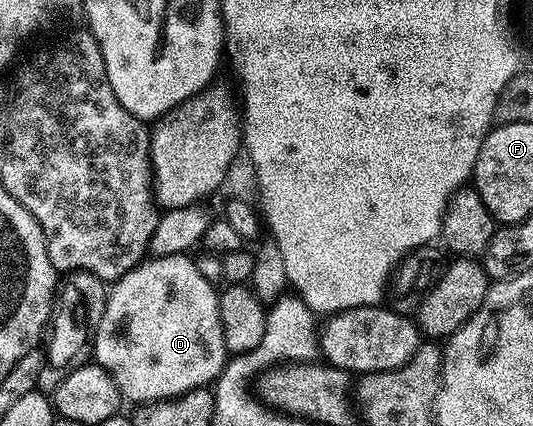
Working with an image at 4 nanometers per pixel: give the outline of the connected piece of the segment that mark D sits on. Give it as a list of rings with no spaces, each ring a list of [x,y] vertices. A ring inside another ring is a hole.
[[[191,255],[145,259],[108,288],[102,322],[94,328],[94,360],[114,378],[121,397],[133,400],[136,406],[152,400],[171,400],[173,396],[211,385],[226,363],[217,285],[202,278]]]

